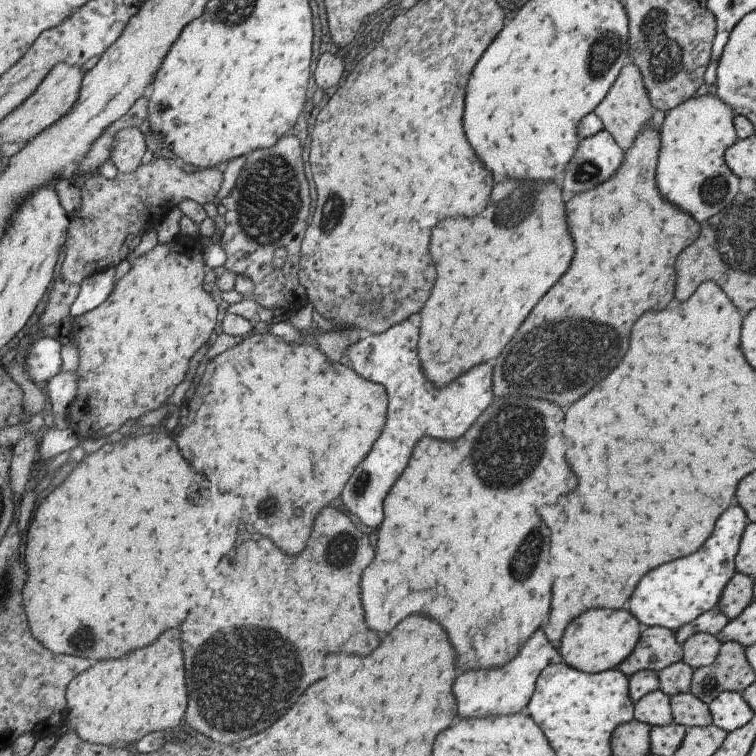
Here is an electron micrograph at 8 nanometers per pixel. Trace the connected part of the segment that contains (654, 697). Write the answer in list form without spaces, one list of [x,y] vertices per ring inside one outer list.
[[[651,690],[633,703],[633,719],[650,726],[671,724],[673,717],[669,706],[669,698],[661,690]]]

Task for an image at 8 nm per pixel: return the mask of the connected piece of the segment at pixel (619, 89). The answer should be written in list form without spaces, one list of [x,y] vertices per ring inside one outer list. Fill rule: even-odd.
[[[627,63],[621,68],[603,100],[592,110],[599,118],[603,129],[611,134],[613,140],[616,140],[616,143],[620,145],[621,150],[627,150],[633,144],[635,136],[643,130],[645,124],[648,124],[654,111],[654,108],[649,104],[641,73],[637,65],[633,63]]]

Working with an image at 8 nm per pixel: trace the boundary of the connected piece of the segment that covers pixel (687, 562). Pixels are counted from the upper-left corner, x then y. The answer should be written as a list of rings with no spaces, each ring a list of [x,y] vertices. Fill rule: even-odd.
[[[729,506],[727,512],[717,518],[713,534],[697,552],[661,564],[641,578],[639,586],[629,598],[629,612],[642,627],[665,627],[675,631],[703,612],[711,610],[716,606],[723,586],[735,572],[733,560],[739,548],[741,534],[748,523],[745,512],[739,506]]]

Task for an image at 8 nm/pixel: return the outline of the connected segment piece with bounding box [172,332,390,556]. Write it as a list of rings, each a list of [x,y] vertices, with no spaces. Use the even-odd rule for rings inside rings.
[[[270,332],[248,336],[237,345],[213,358],[215,360],[207,366],[207,372],[199,384],[201,388],[197,388],[195,396],[180,407],[178,423],[172,433],[177,436],[181,450],[185,450],[183,452],[185,460],[189,460],[189,464],[193,464],[193,466],[197,464],[197,472],[201,472],[201,476],[205,476],[209,480],[211,488],[215,484],[213,492],[219,492],[219,494],[229,492],[229,494],[235,494],[237,498],[253,498],[253,504],[257,506],[257,532],[263,532],[267,538],[273,538],[275,544],[285,554],[297,556],[305,550],[305,546],[311,538],[311,532],[313,532],[313,524],[315,524],[317,516],[321,514],[321,510],[327,508],[329,504],[333,504],[333,500],[337,500],[337,496],[343,494],[343,488],[347,486],[355,468],[369,456],[375,442],[381,438],[388,418],[387,406],[390,402],[388,389],[383,388],[383,384],[361,378],[357,372],[353,372],[353,368],[347,368],[340,363],[335,364],[334,361],[329,362],[329,358],[316,345],[291,344],[279,336],[273,336]]]

